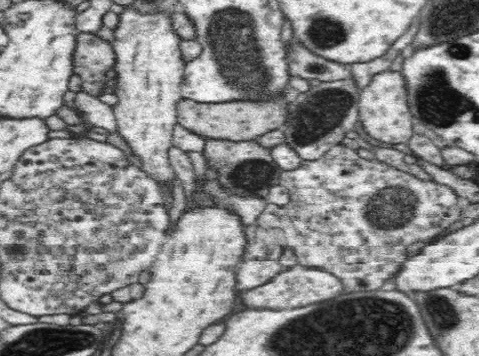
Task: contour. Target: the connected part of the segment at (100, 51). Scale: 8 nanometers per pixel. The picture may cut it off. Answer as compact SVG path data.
M77 33L77 47L73 55L74 73L81 77L82 90L99 97L111 92L107 73L115 67L115 50L110 42L94 33Z

